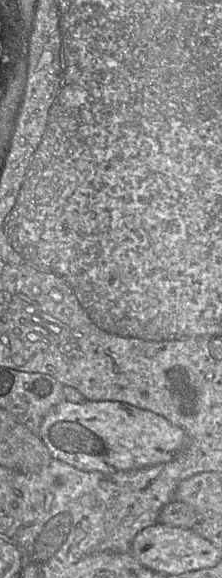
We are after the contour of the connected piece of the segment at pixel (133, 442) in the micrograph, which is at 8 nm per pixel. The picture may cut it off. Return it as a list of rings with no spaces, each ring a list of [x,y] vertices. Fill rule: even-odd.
[[[67,400],[55,406],[43,419],[39,437],[52,459],[61,460],[82,471],[116,473],[138,470],[171,461],[185,444],[185,431],[164,417],[119,401],[73,403]]]

